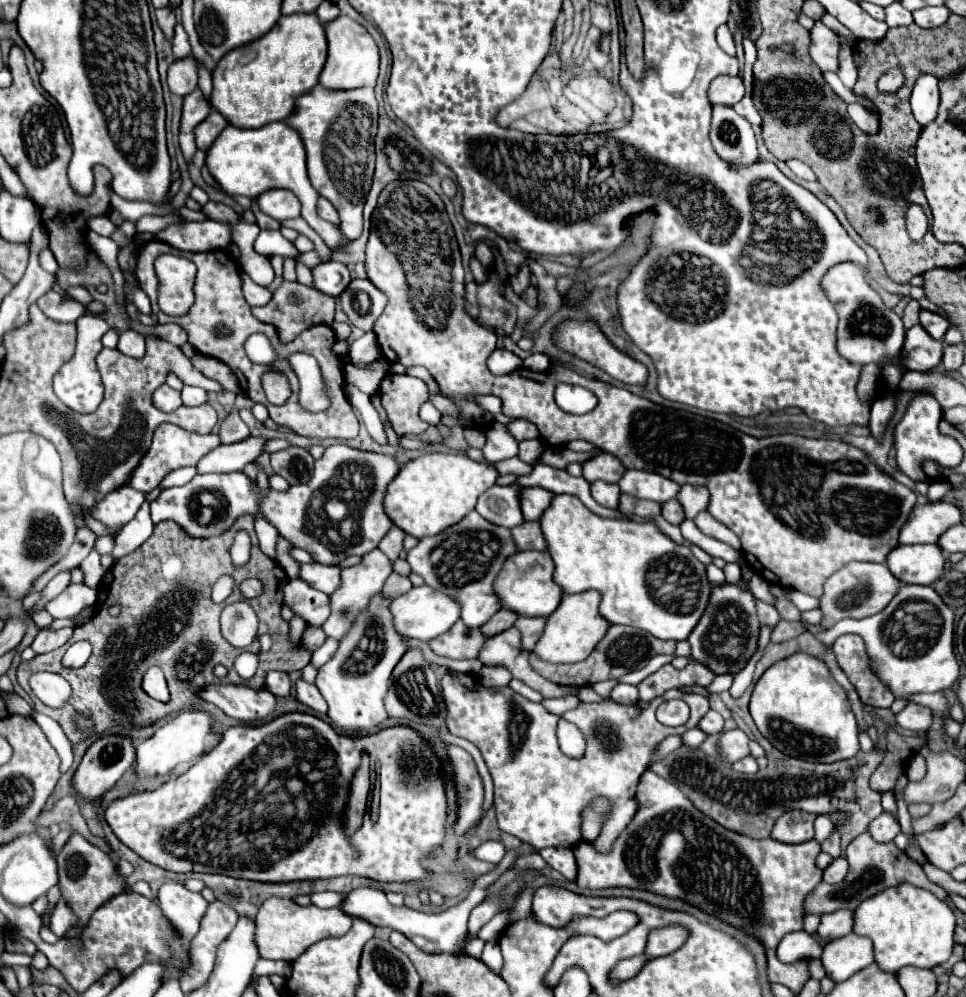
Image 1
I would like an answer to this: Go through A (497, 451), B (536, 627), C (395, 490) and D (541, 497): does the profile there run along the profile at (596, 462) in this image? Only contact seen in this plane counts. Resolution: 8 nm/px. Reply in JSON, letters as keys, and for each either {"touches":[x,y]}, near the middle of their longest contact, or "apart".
{"A":"apart","B":"apart","C":"apart","D":"apart"}

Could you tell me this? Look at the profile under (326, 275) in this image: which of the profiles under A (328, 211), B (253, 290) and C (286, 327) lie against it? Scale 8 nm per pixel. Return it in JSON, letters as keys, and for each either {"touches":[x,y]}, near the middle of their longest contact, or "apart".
{"A":"apart","B":"apart","C":{"touches":[324,293]}}

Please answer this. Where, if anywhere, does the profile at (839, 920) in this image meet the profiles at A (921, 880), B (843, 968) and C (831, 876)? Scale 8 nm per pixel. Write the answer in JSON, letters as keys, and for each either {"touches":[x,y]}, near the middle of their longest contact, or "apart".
{"A":{"touches":[841,909]},"B":{"touches":[839,937]},"C":"apart"}

